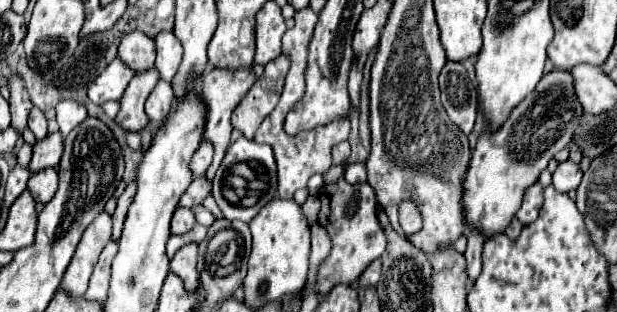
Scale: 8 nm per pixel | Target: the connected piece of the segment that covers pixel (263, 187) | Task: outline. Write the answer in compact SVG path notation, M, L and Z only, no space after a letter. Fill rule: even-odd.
M239 136L229 148L227 154L215 174L213 180L213 196L219 204L219 208L223 210L225 218L229 220L243 220L249 222L255 218L255 214L269 202L275 198L277 192L277 166L275 166L275 158L273 158L273 150L269 144L259 144L255 140L247 140L245 136ZM223 186L231 186L231 190L239 196L241 204L231 204L225 194L223 194Z

